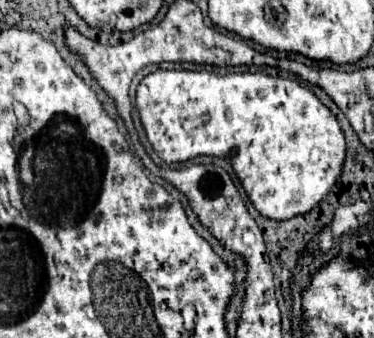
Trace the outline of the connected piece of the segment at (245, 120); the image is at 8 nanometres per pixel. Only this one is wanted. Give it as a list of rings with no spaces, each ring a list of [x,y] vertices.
[[[156,70],[138,84],[136,106],[148,142],[164,162],[186,162],[202,154],[226,158],[232,162],[232,168],[254,208],[270,220],[288,220],[314,210],[338,184],[344,168],[346,138],[336,116],[316,98],[312,90],[290,78],[274,78],[264,72],[238,72],[222,76],[190,70]]]

